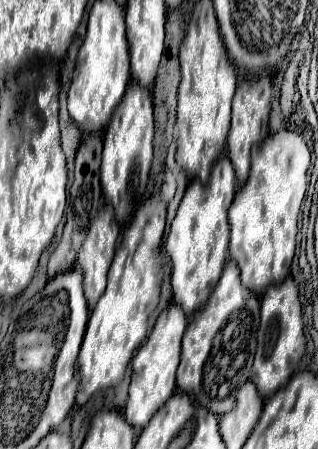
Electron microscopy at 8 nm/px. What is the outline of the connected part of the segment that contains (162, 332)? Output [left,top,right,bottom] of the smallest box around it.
[126,302,188,432]

